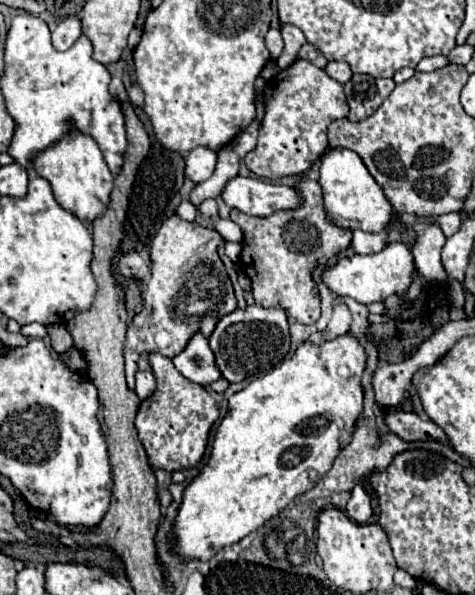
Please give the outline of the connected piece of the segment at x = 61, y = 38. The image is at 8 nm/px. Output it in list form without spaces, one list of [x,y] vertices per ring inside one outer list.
[[[75,16],[63,18],[53,28],[53,46],[57,50],[69,50],[79,36],[81,36],[81,22],[79,22],[79,18],[75,18]]]

